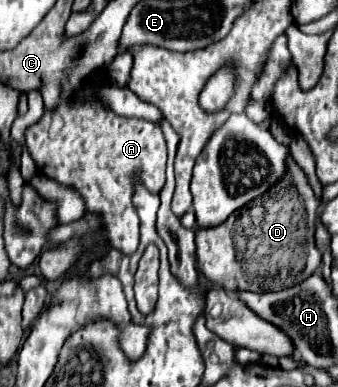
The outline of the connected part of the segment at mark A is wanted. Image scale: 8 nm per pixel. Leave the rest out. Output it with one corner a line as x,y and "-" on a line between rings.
60,105
54,113
64,121
60,133
50,137
52,111
46,111
36,125
28,127
28,151
44,177
54,179
82,195
84,213
96,213
102,217
100,231
104,239
86,243
84,235
76,235
62,245
44,251
38,265
42,277
50,281
60,279
66,271
70,271
96,243
118,249
124,255
132,255
140,237
140,219
132,205
134,173
140,171
140,179
154,195
158,195
166,183
166,141
162,131
158,131
158,127
152,123
118,117
112,111
106,111
102,105

